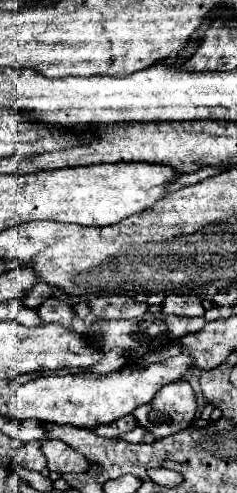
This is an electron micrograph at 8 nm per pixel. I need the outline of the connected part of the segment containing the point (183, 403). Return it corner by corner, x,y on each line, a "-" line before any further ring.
182,380
158,390
150,402
150,412
132,412
140,426
152,432
156,438
164,438
188,428
196,414
196,398
192,386

